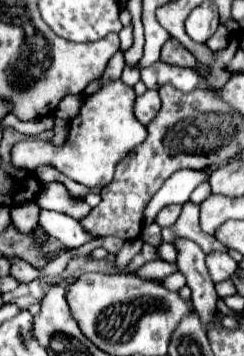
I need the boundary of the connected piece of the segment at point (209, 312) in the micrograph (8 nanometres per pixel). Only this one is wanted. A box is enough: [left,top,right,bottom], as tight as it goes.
[174,238,218,324]

